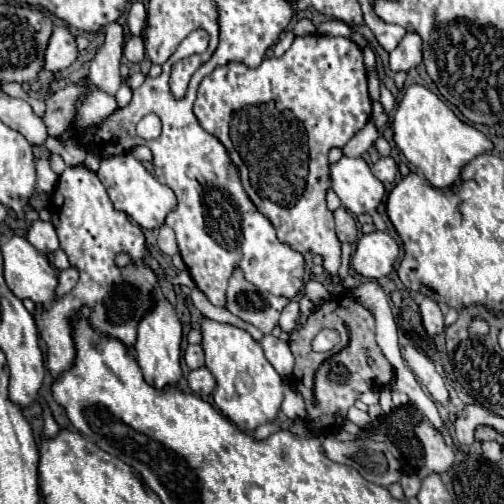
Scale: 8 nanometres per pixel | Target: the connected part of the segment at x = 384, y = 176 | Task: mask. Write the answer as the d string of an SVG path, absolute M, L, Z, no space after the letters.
M381 157L373 167L371 167L373 175L381 181L381 183L393 183L395 175L397 175L397 165L391 157Z

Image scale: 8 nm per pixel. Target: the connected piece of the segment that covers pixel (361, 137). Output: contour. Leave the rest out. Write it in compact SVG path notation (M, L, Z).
M369 121L369 123L343 147L343 153L345 153L345 155L353 155L353 157L361 157L361 155L375 143L377 137L379 137L379 131L377 131L375 123Z

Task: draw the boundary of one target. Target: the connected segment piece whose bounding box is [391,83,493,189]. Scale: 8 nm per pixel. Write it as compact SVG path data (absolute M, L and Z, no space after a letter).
M413 83L405 89L403 99L391 121L393 139L403 155L423 171L433 187L449 187L457 179L461 167L473 157L491 151L491 141L471 125L465 125L435 93Z

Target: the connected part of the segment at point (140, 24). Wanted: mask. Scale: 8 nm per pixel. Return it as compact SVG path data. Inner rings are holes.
M133 1L131 9L129 9L129 19L127 19L127 23L129 23L129 29L131 29L131 33L133 33L135 37L141 37L141 35L143 35L145 19L147 19L147 15L145 15L145 5L143 5L141 1Z

